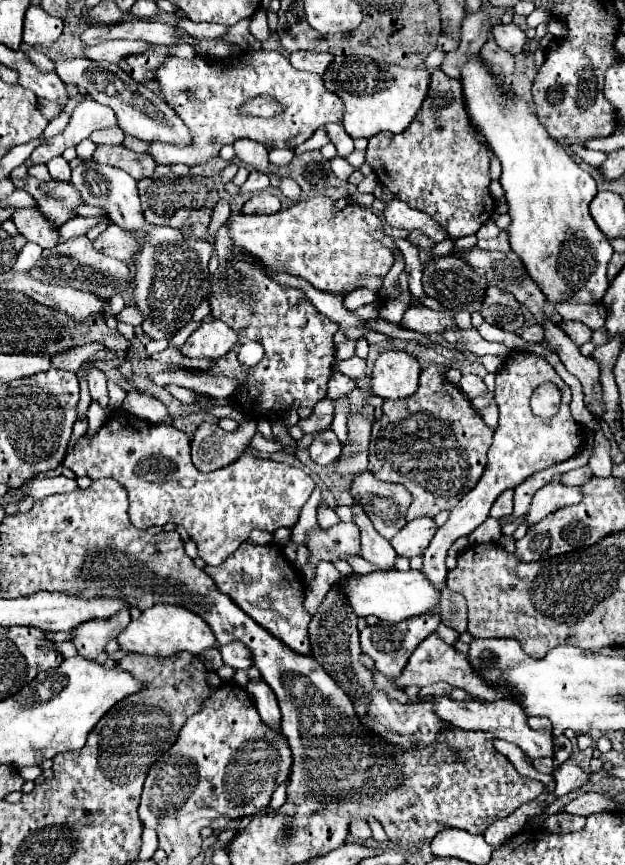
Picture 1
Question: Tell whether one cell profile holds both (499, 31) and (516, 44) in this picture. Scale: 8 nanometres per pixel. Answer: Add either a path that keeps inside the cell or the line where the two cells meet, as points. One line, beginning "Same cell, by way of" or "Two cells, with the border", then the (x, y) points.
Same cell, by way of (508, 38)

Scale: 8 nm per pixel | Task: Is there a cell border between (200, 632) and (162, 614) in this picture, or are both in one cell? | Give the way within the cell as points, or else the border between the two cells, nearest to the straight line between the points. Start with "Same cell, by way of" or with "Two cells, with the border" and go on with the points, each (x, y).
Same cell, by way of (181, 628)

